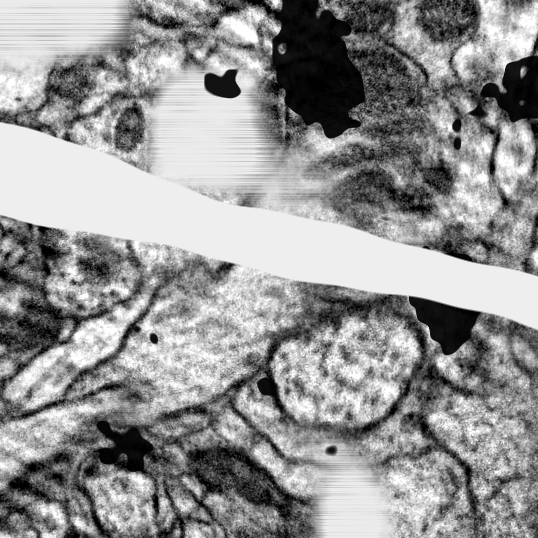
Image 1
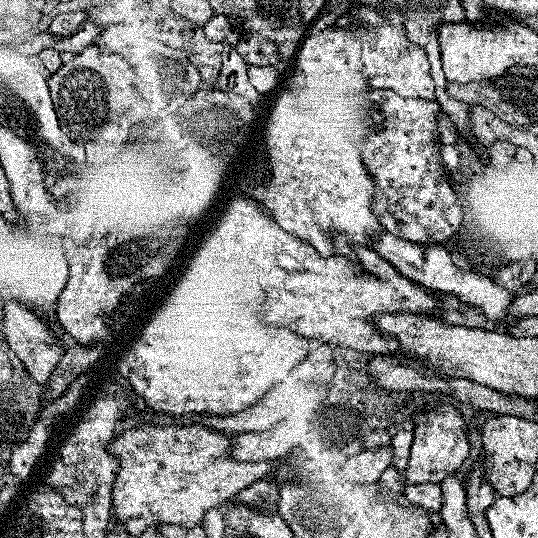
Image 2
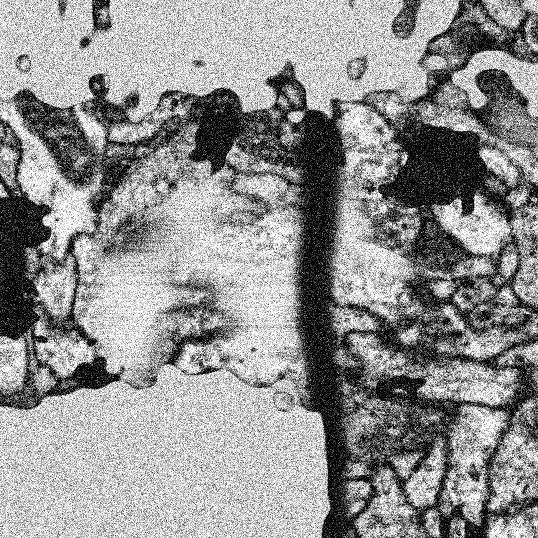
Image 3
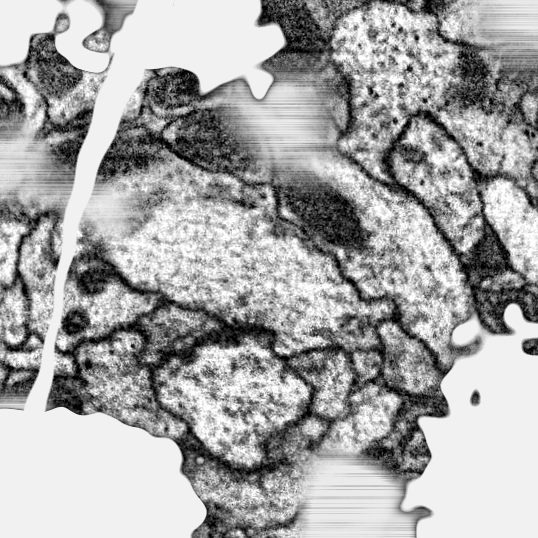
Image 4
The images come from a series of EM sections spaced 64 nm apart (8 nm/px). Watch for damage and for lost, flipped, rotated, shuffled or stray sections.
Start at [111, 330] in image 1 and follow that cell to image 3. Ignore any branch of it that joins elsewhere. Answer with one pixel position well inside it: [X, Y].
[444, 288]

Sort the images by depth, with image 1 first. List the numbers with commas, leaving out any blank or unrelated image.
1, 2, 3, 4

